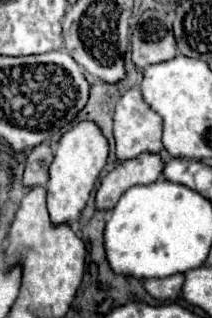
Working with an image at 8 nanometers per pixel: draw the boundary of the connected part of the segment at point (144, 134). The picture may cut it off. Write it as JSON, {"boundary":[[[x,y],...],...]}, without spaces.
{"boundary":[[[129,89],[123,93],[115,107],[115,117],[113,117],[113,133],[115,133],[115,147],[117,147],[117,159],[133,159],[141,153],[159,153],[163,149],[161,145],[161,129],[163,129],[163,119],[143,101],[143,95],[139,89]]]}

